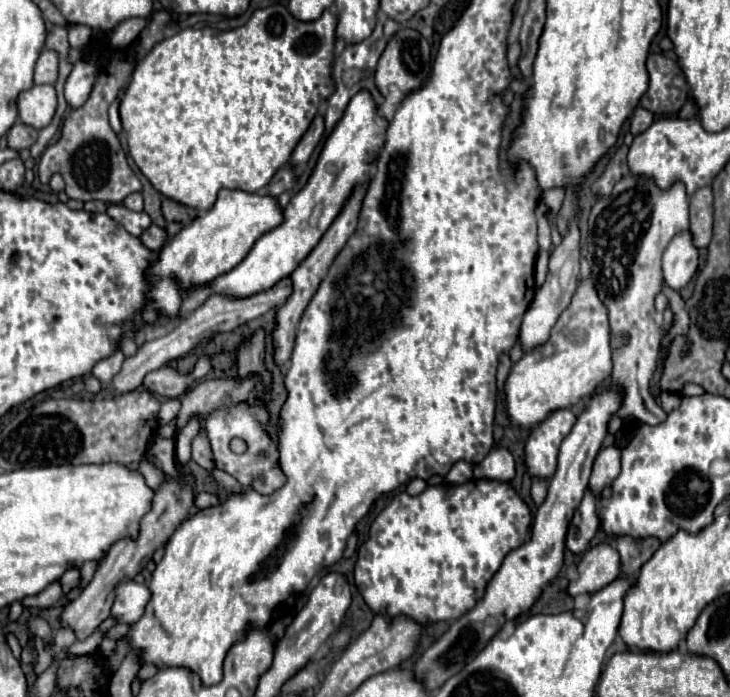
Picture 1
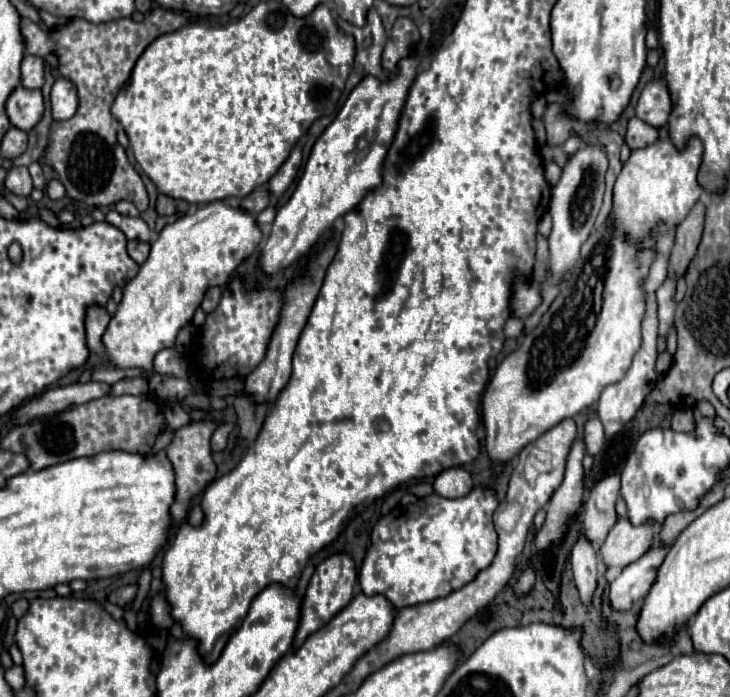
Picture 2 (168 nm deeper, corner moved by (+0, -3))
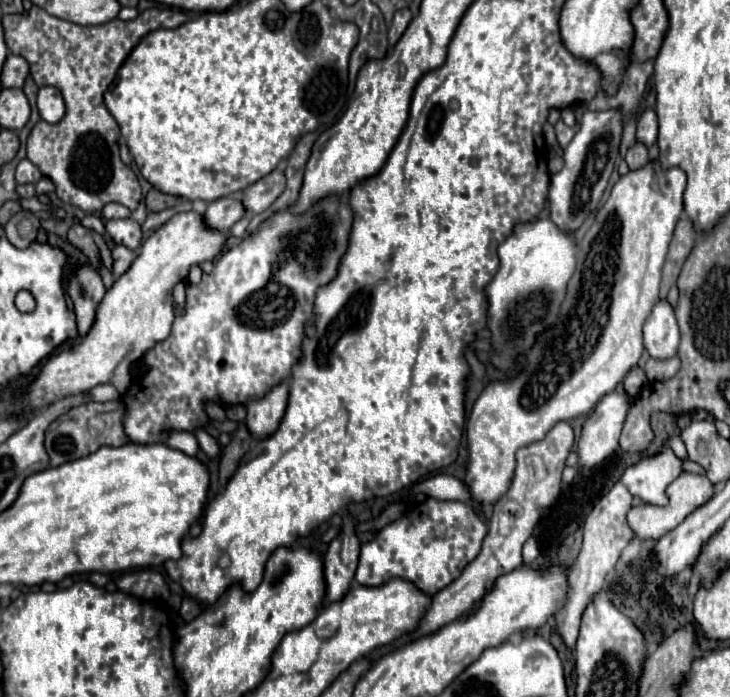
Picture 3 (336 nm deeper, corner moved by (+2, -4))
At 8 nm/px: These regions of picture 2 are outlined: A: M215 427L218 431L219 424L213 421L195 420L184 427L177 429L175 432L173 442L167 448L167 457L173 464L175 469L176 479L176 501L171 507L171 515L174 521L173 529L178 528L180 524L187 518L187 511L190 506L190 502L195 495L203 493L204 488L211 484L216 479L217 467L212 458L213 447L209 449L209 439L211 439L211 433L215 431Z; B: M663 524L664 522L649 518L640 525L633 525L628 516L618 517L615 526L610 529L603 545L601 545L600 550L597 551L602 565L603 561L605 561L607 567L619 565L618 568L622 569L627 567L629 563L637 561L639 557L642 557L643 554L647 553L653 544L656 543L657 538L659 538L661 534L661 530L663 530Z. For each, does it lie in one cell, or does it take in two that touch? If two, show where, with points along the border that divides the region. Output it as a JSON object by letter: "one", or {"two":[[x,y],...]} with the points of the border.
{"A":"one","B":"one"}

